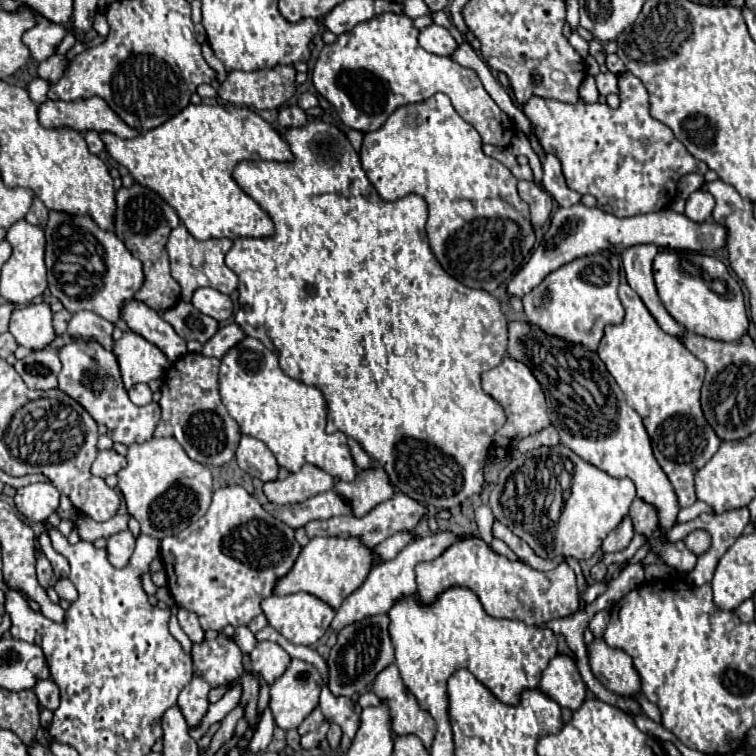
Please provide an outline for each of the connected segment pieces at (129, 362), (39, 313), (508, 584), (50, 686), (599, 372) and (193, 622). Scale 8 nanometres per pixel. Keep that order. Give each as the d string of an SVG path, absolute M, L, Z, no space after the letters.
M124 332L124 336L114 344L114 354L126 390L138 382L160 378L168 368L166 356L154 344L134 332Z
M42 302L36 306L14 310L10 318L10 334L20 346L28 350L48 348L56 340L50 306Z
M466 536L456 542L432 562L420 562L416 566L416 582L418 592L414 598L418 604L430 606L438 600L442 592L452 586L472 588L472 592L480 598L486 614L492 618L510 618L522 620L528 626L542 628L552 618L566 618L578 612L578 588L572 568L568 564L558 564L552 572L538 572L524 562L510 562L508 558L496 554L484 540Z
M38 680L32 690L38 696L38 702L40 702L42 708L48 708L48 710L56 710L58 708L58 704L60 704L58 686L52 680Z
M524 320L510 322L508 332L508 354L530 366L538 378L546 400L550 402L550 422L558 430L560 442L606 474L614 478L630 478L636 484L638 498L656 508L662 534L676 526L676 516L680 512L676 492L652 454L650 436L646 434L640 414L626 404L624 392L608 374L598 354L584 346L542 334L542 330Z
M178 610L178 622L182 626L182 630L186 632L186 636L194 642L194 644L202 644L204 642L204 630L198 622L198 618L188 612L188 610Z

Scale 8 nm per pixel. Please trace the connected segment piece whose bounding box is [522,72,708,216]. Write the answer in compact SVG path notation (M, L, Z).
M620 74L618 90L620 106L616 110L602 102L566 104L540 96L532 96L522 110L530 118L544 152L558 156L568 188L592 194L598 200L596 206L614 216L658 212L670 204L684 174L704 174L708 166L696 160L668 126L650 118L646 88L634 74Z

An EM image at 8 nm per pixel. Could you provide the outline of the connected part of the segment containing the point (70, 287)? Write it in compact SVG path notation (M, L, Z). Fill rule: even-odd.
M52 210L44 232L48 290L52 296L56 296L72 314L90 310L116 324L122 316L124 304L134 300L134 294L144 284L142 262L126 250L116 234L100 230L90 218L70 218L70 214L58 214Z

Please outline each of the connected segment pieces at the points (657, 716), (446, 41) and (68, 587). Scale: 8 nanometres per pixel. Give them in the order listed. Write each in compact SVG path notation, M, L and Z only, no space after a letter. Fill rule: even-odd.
M638 693L633 697L641 707L643 708L644 713L653 721L660 723L661 722L661 714L660 710L655 704L652 704L648 701L648 699L644 696L643 693Z
M430 24L420 32L420 46L438 56L450 56L456 48L456 40L444 26Z
M68 578L56 580L54 590L56 590L56 594L58 594L60 598L64 598L64 600L68 600L68 602L76 602L76 600L78 600L78 590L76 590L76 586L74 586Z

